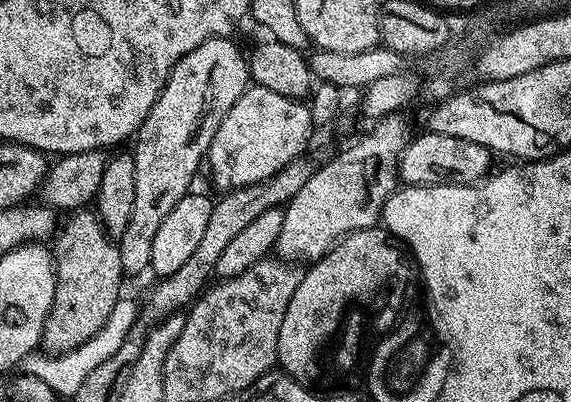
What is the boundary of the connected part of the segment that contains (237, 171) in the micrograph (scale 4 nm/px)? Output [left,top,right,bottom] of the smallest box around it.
[205,85,311,191]

